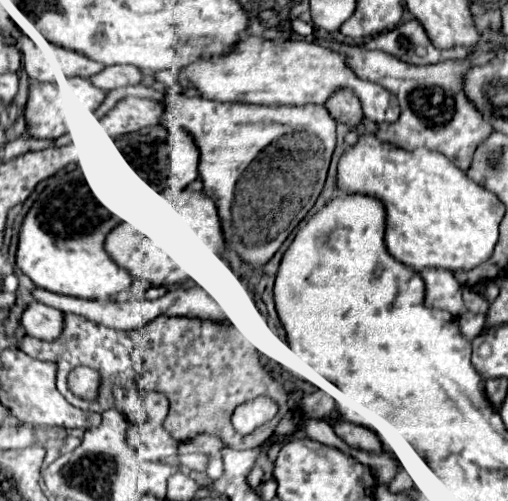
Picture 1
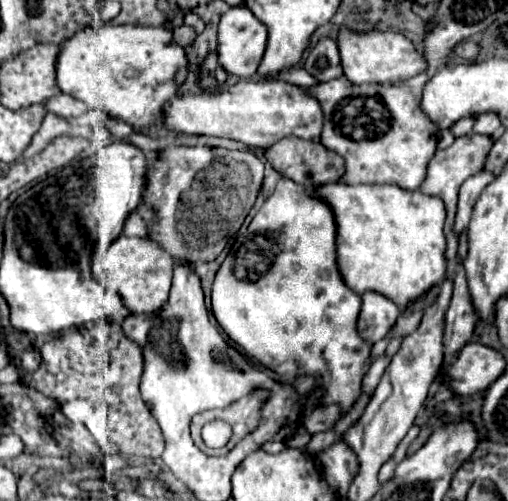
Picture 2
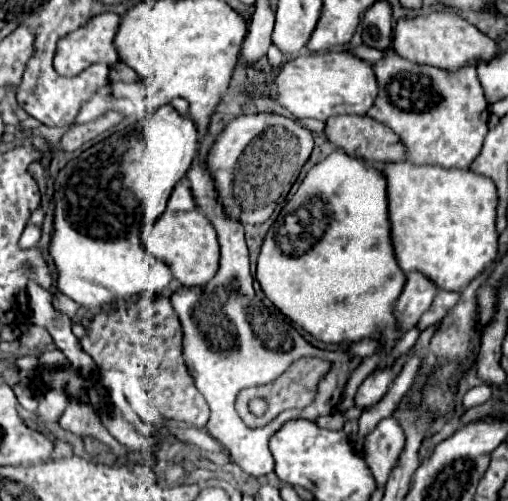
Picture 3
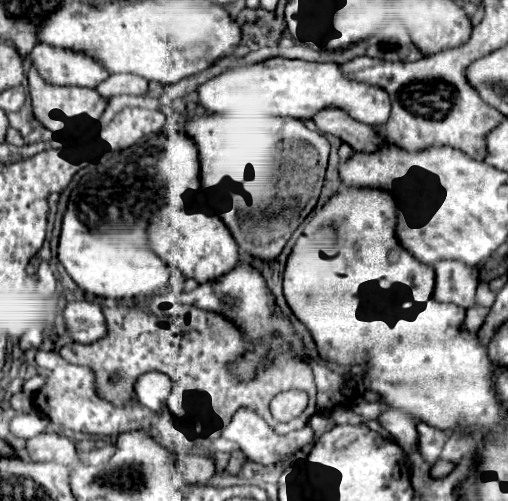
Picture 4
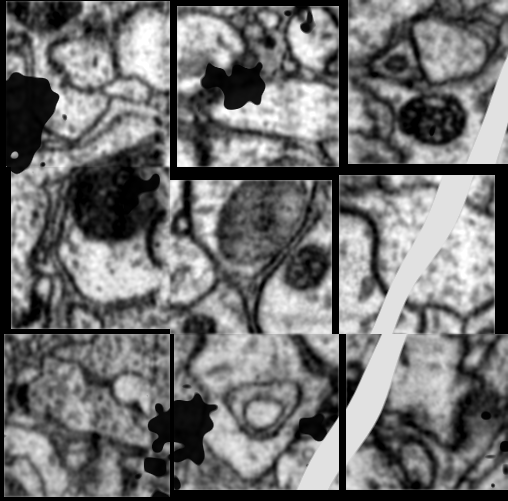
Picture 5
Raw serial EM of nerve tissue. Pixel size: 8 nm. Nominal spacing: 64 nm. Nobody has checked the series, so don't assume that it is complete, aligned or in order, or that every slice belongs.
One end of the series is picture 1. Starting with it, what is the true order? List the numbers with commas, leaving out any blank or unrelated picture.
1, 4, 5, 2, 3

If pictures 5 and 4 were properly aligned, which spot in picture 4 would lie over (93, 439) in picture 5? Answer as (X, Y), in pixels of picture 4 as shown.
(120, 439)

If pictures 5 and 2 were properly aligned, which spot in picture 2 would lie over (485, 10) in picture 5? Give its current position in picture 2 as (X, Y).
(402, 7)

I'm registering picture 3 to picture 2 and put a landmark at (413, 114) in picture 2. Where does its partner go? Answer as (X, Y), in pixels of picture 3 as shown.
(463, 91)

